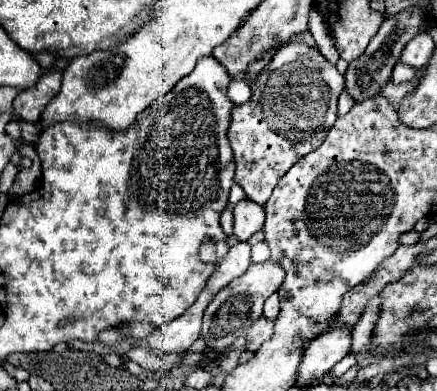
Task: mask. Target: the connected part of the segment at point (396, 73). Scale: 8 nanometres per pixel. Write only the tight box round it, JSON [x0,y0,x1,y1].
[393,60,415,82]

